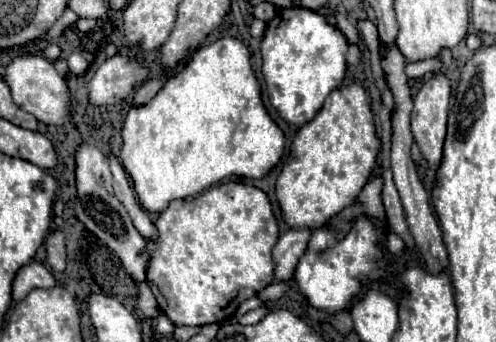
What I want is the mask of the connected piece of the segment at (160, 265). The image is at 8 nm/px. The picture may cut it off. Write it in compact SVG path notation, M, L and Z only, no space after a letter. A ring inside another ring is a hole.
M227 182L187 200L173 200L169 208L159 214L155 226L157 240L145 240L145 254L149 258L147 284L161 312L165 312L175 326L205 326L227 320L241 302L253 298L273 282L275 262L271 250L279 240L279 224L267 194L251 184Z

